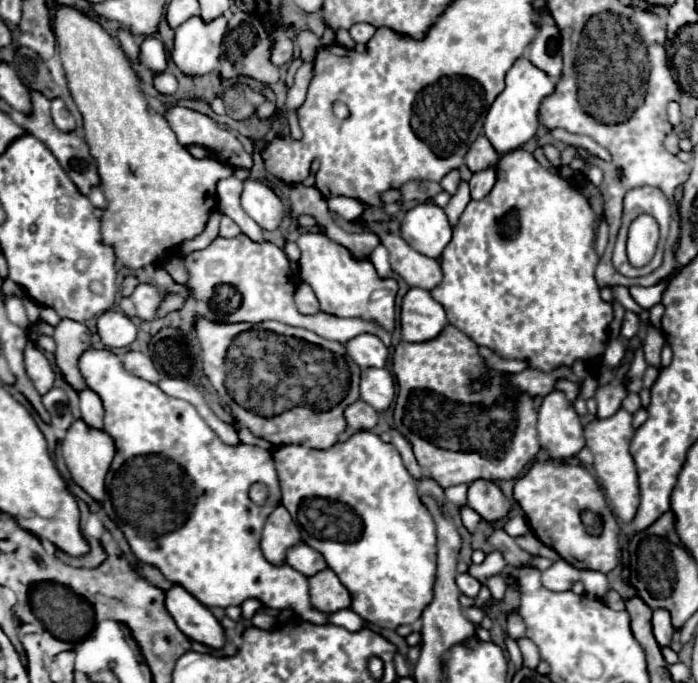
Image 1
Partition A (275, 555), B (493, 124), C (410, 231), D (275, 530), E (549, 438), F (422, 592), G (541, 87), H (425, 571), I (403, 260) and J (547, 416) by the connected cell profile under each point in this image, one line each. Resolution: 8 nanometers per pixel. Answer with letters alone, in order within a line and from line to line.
A D
B G
C
E J
F H
I

